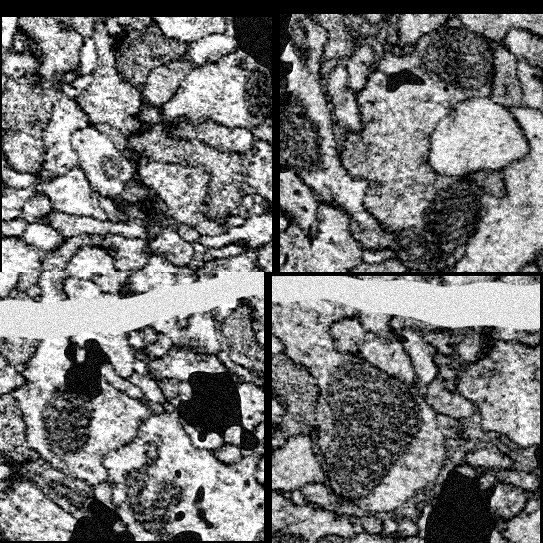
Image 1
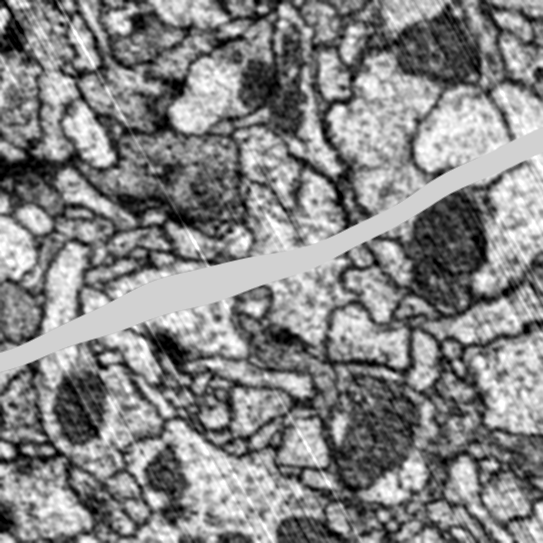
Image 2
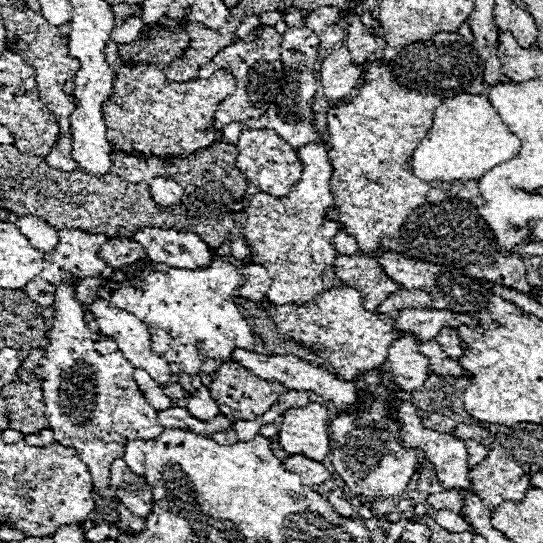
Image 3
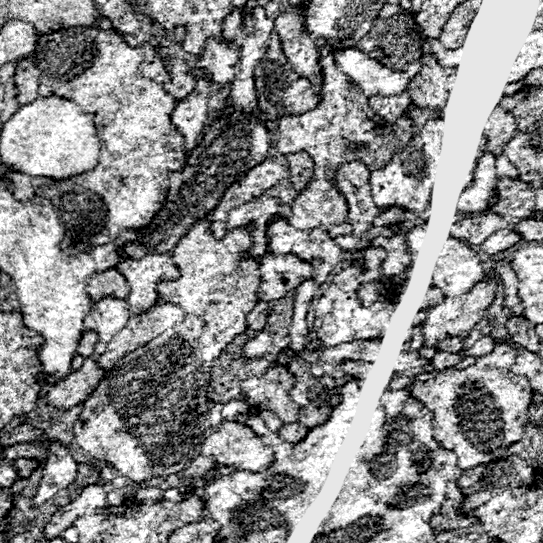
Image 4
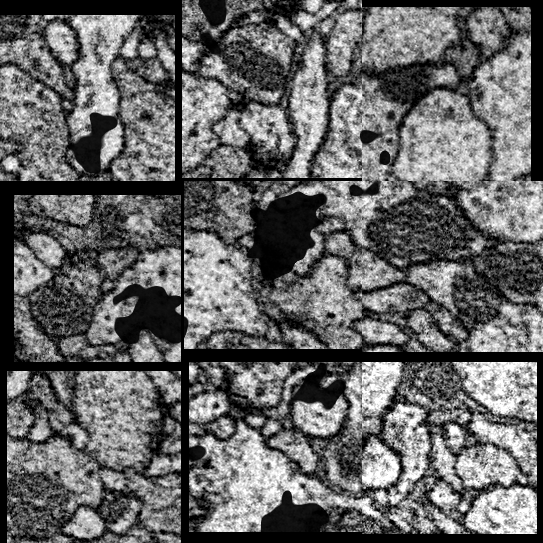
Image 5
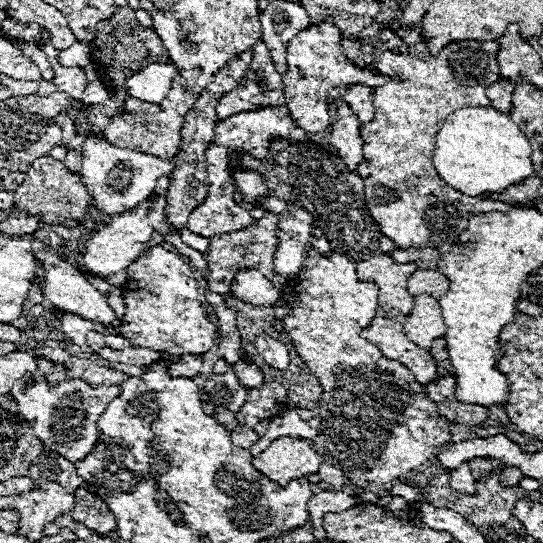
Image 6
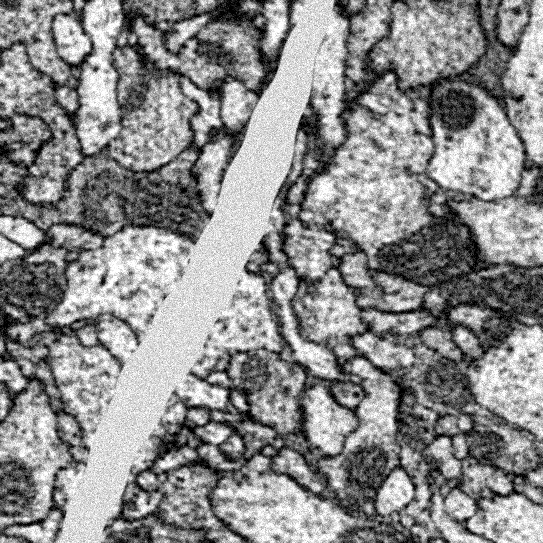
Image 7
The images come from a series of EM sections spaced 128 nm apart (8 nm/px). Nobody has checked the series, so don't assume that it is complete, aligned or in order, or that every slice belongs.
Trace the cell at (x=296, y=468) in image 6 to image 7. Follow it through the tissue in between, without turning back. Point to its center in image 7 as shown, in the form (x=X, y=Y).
(x=326, y=425)

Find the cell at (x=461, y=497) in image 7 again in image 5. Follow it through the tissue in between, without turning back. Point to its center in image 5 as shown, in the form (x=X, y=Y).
(x=443, y=496)

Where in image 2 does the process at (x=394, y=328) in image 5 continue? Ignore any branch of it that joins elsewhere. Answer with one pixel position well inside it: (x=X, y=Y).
(x=506, y=316)

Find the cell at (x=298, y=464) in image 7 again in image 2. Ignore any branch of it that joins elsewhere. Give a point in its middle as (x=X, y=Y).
(x=321, y=480)

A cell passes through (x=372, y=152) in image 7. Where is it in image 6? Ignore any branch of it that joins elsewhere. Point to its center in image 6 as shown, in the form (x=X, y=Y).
(x=413, y=207)

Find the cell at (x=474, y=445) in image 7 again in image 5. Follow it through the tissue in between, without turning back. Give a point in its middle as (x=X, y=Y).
(x=516, y=439)

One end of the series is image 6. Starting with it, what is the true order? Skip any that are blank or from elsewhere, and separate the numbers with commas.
6, 4, 1, 2, 3, 5, 7

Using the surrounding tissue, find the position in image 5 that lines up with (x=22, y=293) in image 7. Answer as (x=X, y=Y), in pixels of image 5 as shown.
(x=53, y=315)

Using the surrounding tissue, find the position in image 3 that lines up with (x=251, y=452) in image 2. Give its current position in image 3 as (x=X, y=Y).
(x=247, y=442)

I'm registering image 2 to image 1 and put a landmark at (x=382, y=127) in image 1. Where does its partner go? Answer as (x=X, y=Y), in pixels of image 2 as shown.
(x=370, y=116)

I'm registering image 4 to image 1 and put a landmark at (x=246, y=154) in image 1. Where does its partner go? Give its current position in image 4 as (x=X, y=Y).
(x=287, y=147)

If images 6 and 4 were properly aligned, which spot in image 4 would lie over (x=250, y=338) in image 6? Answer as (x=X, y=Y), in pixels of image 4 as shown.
(x=280, y=333)

